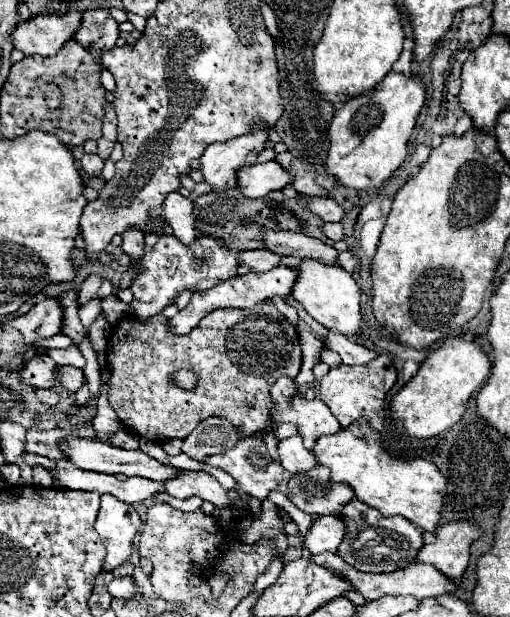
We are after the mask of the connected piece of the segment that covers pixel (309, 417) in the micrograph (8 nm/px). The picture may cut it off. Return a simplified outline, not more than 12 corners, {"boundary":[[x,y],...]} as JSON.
{"boundary":[[288,376],[270,396],[274,426],[294,424],[312,450],[322,434],[336,434],[338,420],[320,398],[304,398]]}

